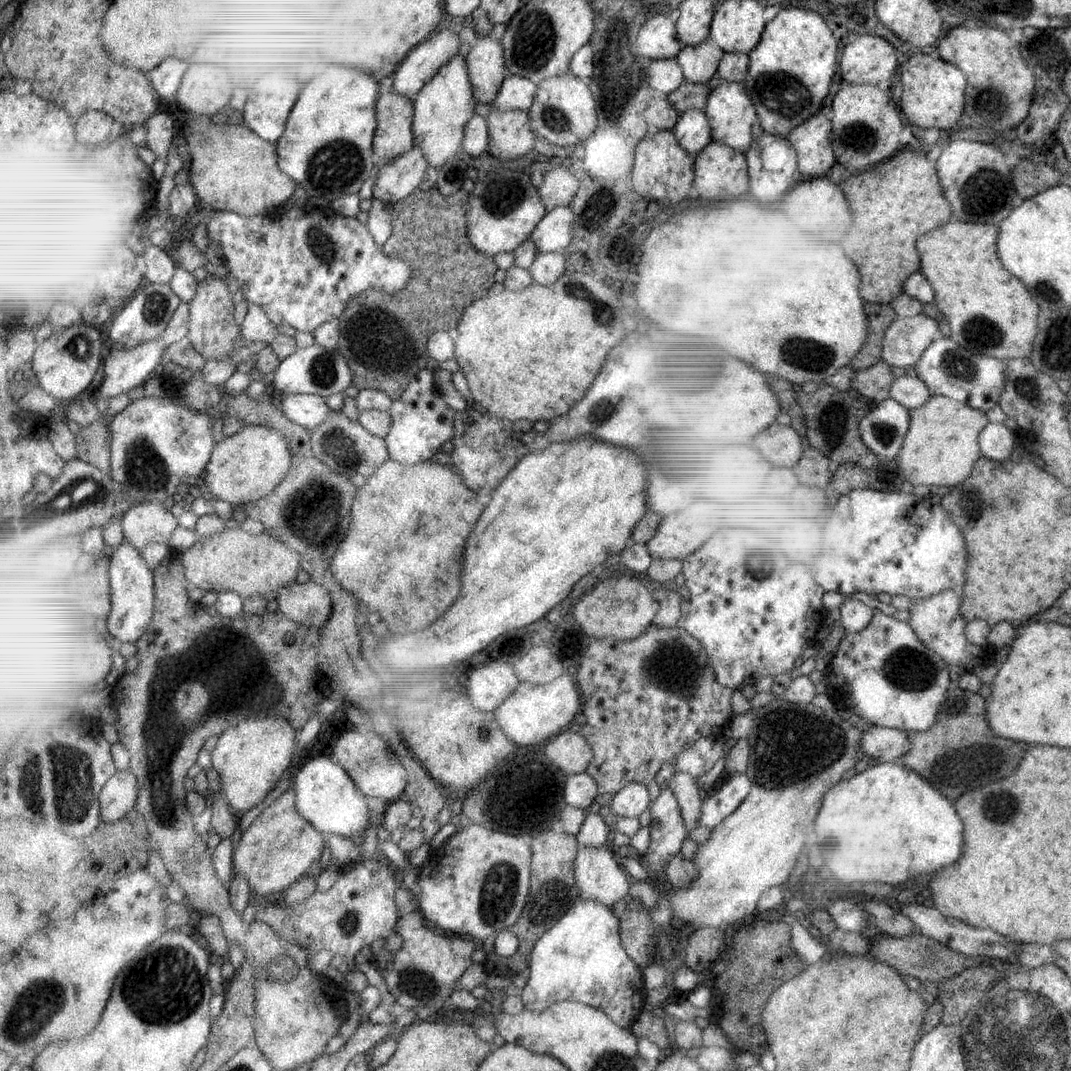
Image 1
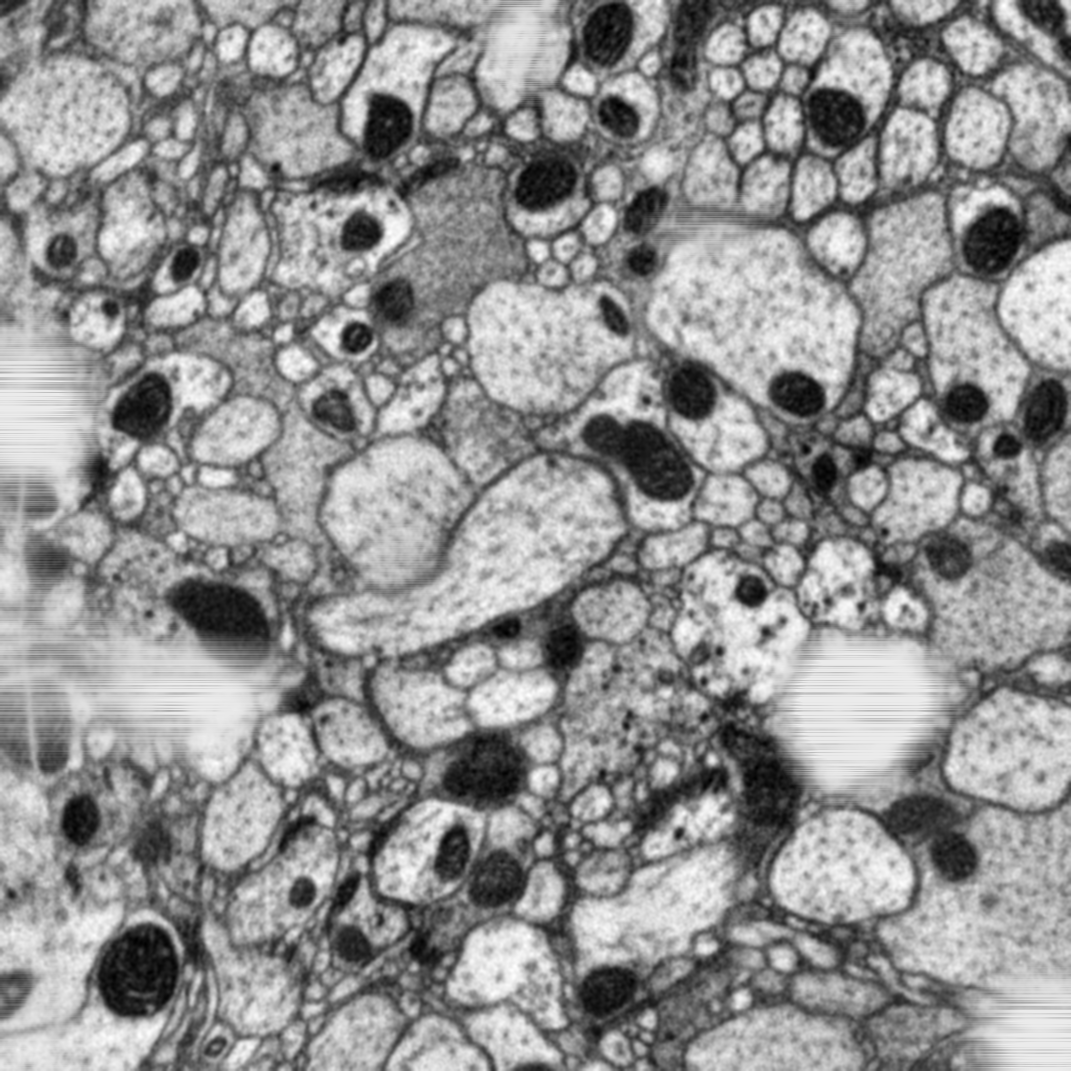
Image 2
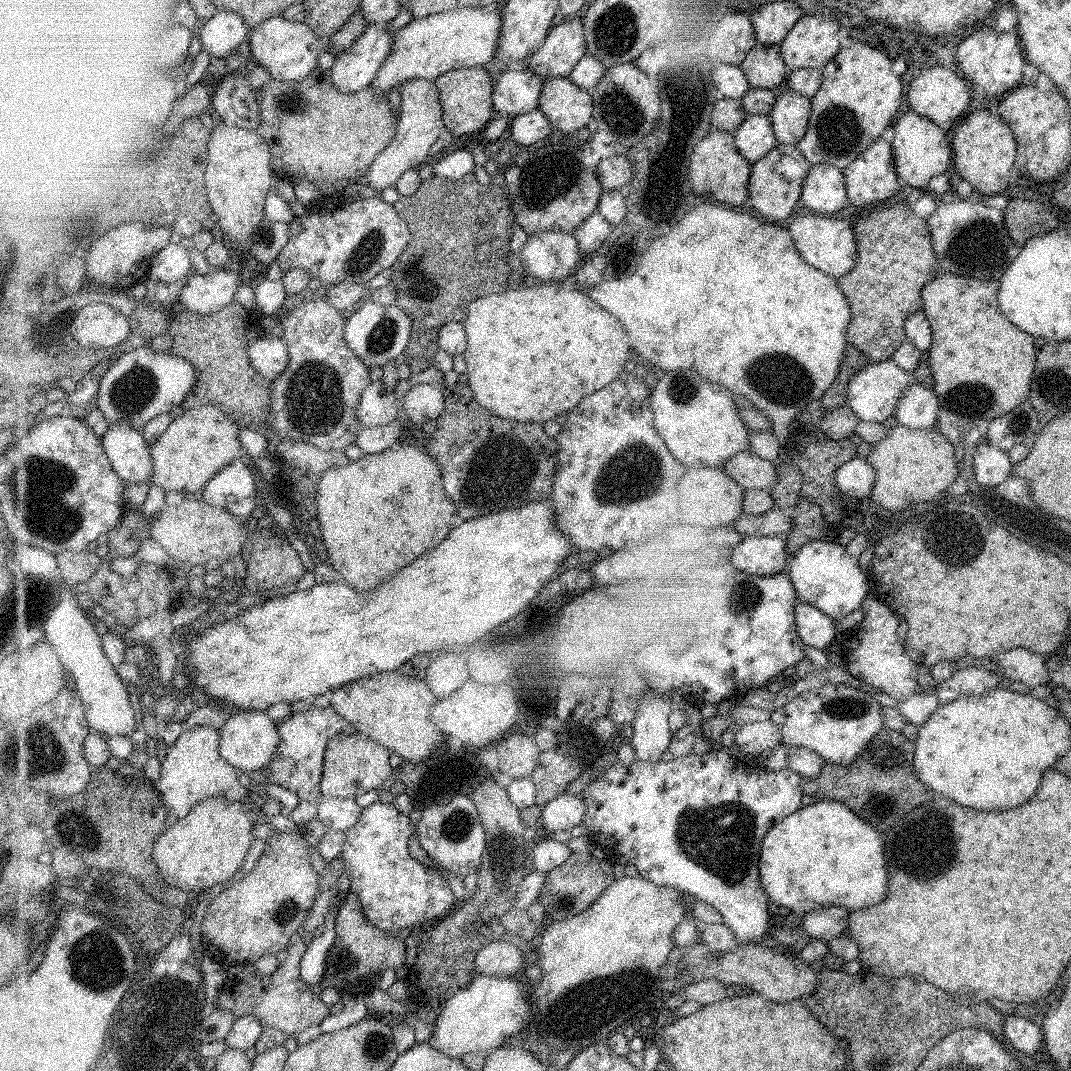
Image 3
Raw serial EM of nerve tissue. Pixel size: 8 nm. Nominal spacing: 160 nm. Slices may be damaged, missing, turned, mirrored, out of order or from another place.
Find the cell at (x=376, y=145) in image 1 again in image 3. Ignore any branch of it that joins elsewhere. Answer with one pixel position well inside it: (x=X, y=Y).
(x=467, y=94)

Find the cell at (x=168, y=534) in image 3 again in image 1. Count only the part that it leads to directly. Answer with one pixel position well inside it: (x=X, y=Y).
(x=250, y=564)

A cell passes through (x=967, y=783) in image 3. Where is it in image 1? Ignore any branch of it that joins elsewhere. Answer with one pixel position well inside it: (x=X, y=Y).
(x=1061, y=687)

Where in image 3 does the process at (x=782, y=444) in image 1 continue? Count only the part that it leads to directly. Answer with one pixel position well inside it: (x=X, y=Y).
(x=754, y=473)

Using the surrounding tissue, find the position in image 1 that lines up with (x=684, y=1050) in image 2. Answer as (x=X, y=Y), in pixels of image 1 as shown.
(x=747, y=1016)

